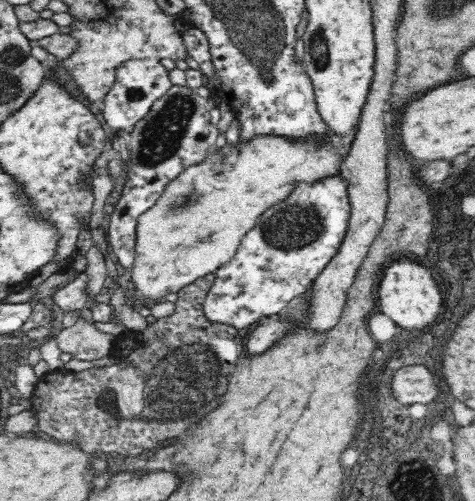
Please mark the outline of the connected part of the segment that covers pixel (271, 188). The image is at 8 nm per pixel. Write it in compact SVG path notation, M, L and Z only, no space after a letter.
M278 136L256 138L245 146L226 144L206 161L189 167L175 182L168 184L167 192L156 205L139 217L136 259L128 270L128 281L134 283L134 295L127 293L126 299L130 298L128 307L136 312L150 307L158 299L170 293L178 294L188 284L215 273L235 257L243 236L255 226L258 215L284 199L296 181L312 181L322 175L336 173L338 163L348 153L351 140L350 137L338 139L334 143L336 149L314 150L310 144L294 144Z

